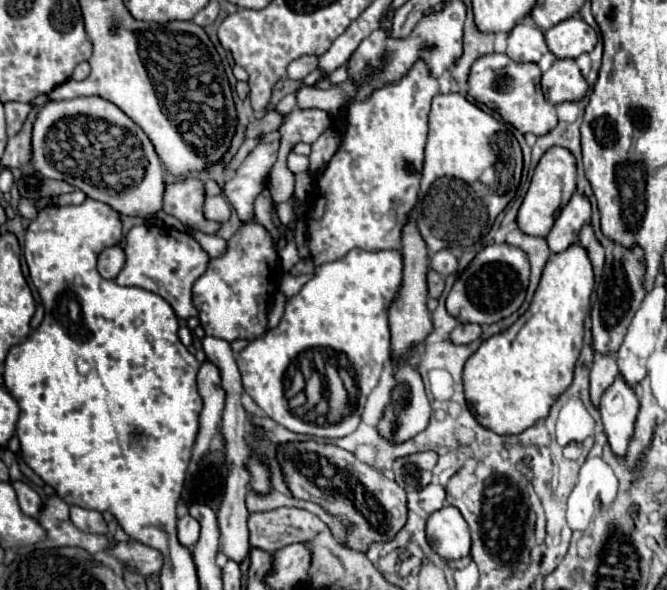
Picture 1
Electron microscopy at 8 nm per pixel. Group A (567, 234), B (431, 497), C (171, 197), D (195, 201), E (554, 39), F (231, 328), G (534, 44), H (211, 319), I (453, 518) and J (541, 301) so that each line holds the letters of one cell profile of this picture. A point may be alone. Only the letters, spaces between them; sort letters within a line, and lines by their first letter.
A
B
C D
E
F H
G
I
J

